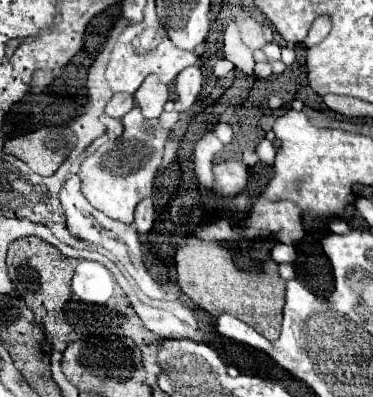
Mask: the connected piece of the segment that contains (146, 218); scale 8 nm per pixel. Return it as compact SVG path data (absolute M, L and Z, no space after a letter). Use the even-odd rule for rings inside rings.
M151 197L143 199L137 209L135 209L135 229L139 233L149 233L149 229L153 227L153 221L155 221L155 209L153 209L153 201Z

